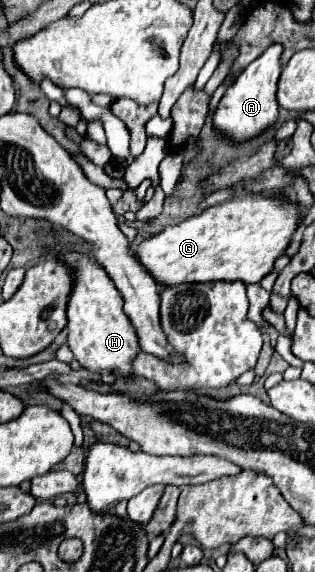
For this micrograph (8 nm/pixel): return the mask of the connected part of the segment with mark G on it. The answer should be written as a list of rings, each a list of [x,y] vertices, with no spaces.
[[[240,193],[238,197],[214,205],[178,225],[166,227],[154,237],[142,241],[132,255],[164,287],[208,281],[260,283],[274,269],[274,261],[284,255],[298,227],[298,211],[290,199],[274,199],[258,193]]]

